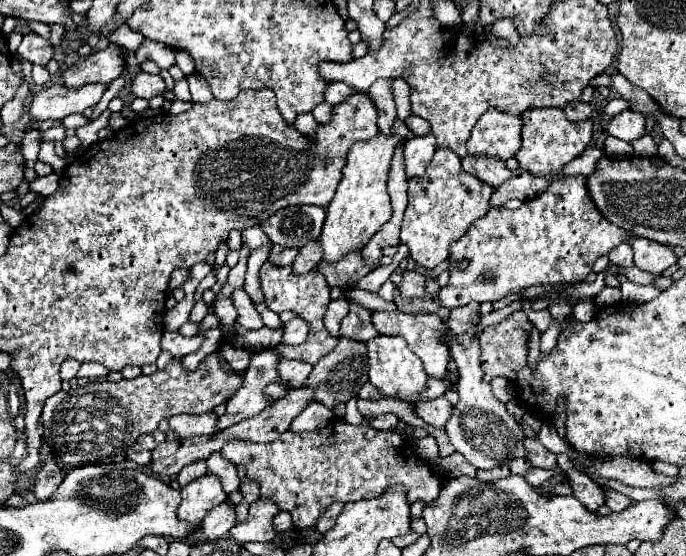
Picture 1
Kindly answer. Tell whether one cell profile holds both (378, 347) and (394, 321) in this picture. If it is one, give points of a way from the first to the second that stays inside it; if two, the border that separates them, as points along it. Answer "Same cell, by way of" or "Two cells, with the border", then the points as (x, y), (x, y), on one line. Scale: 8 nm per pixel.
Two cells, with the border (380, 335), (404, 338), (407, 344), (409, 344), (409, 348), (423, 361), (425, 372), (430, 378)

